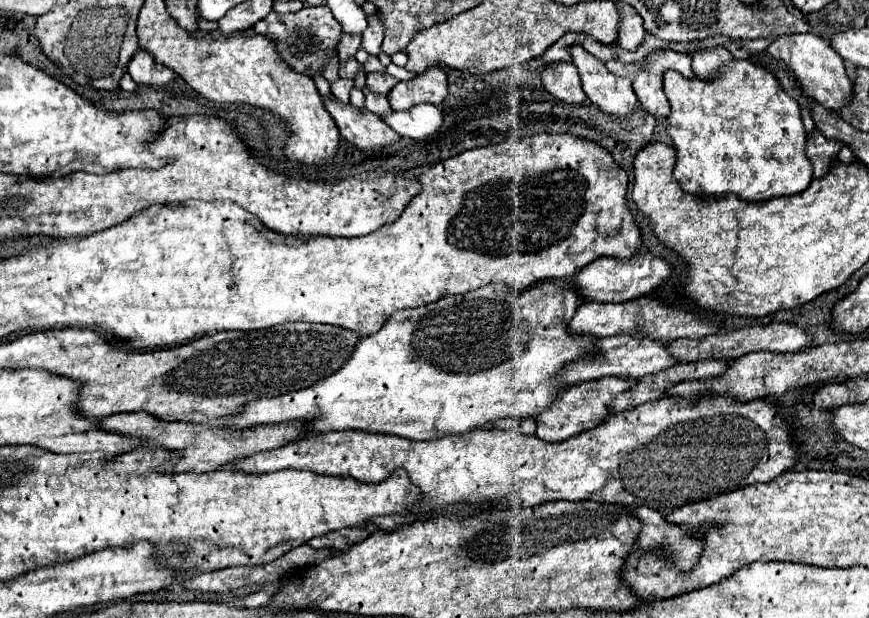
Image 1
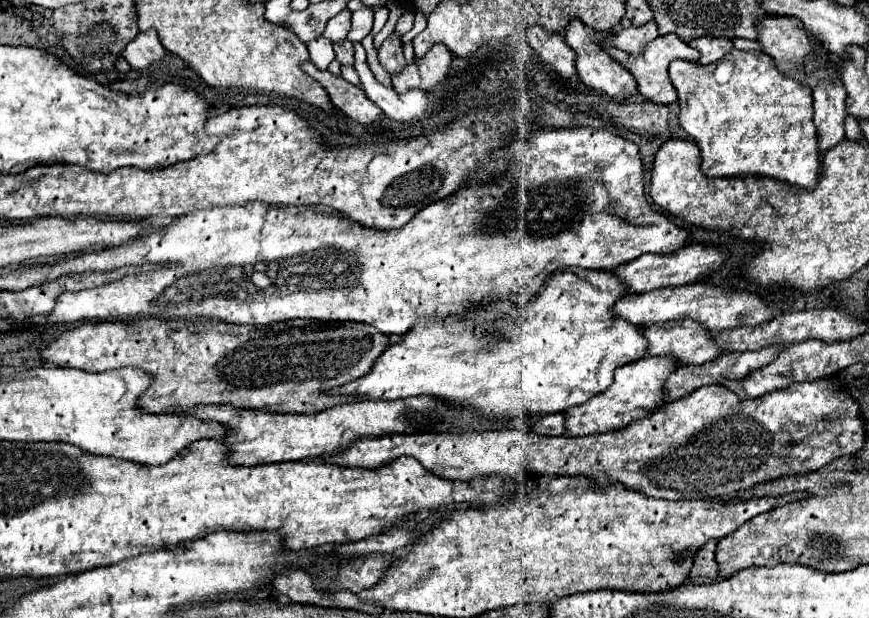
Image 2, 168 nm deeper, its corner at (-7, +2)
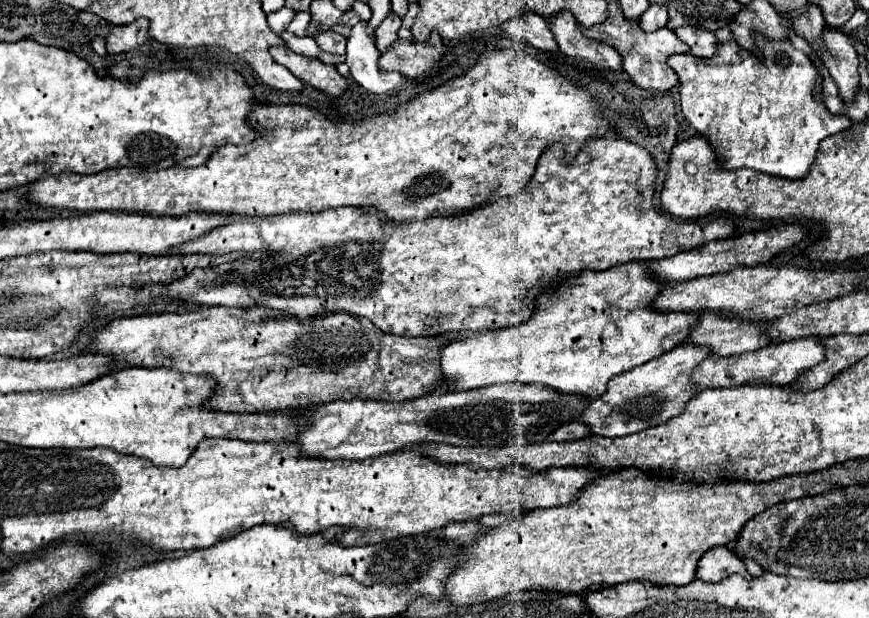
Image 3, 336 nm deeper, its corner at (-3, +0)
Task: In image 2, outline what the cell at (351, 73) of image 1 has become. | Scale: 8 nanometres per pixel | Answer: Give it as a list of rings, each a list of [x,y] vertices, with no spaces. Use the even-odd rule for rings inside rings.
[[[349,39],[333,43],[333,49],[335,49],[335,59],[341,65],[353,65],[353,43]]]

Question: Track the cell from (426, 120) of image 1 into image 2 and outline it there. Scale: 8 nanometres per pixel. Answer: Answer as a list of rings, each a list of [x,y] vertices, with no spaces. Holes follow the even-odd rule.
[[[355,43],[355,63],[353,63],[353,67],[355,67],[357,73],[359,73],[362,90],[387,117],[391,117],[391,119],[395,119],[395,121],[415,121],[415,119],[421,119],[421,117],[427,113],[427,95],[425,95],[425,91],[421,91],[421,89],[411,89],[402,95],[398,94],[392,86],[387,88],[375,79],[375,75],[371,73],[371,69],[369,69],[369,65],[367,65],[366,51],[363,49],[361,43]]]

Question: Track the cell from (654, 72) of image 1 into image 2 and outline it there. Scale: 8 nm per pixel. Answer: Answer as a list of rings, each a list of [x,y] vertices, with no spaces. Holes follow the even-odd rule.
[[[597,33],[597,41],[601,45],[601,49],[605,49],[613,59],[617,59],[637,81],[637,87],[639,87],[639,93],[645,95],[649,101],[655,101],[655,103],[665,103],[665,105],[671,105],[677,101],[677,93],[675,93],[675,87],[671,85],[671,79],[669,79],[669,73],[667,73],[667,67],[673,59],[687,59],[687,61],[699,61],[699,53],[689,47],[683,39],[675,37],[675,33],[669,33],[669,35],[659,35],[655,37],[653,41],[649,41],[649,45],[645,45],[643,53],[639,55],[629,55],[629,53],[623,53],[621,49],[615,49],[611,45],[605,45],[603,41],[609,37],[611,33]]]

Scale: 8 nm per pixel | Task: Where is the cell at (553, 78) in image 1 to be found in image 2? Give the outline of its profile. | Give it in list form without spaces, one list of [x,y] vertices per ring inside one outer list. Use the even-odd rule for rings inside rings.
[[[533,25],[531,29],[523,31],[523,37],[537,51],[539,59],[545,65],[553,67],[561,77],[565,77],[565,79],[577,77],[577,71],[575,71],[575,53],[563,41],[561,33],[547,33],[543,27]]]

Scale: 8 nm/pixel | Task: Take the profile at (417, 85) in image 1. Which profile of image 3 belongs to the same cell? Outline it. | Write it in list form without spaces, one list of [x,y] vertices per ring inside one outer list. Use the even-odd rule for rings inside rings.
[[[431,35],[427,43],[413,43],[399,39],[387,53],[381,55],[379,67],[383,71],[397,71],[409,79],[415,79],[435,67],[443,55],[443,43],[439,35]]]

